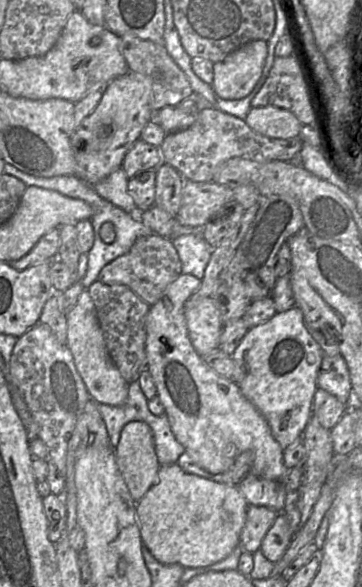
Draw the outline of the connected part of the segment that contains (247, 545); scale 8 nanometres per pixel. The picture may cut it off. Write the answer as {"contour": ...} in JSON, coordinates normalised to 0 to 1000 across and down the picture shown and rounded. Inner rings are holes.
{"contour":[[[688,862],[663,913],[671,940],[704,942],[718,935],[724,920],[768,879],[768,872],[729,862]]]}

